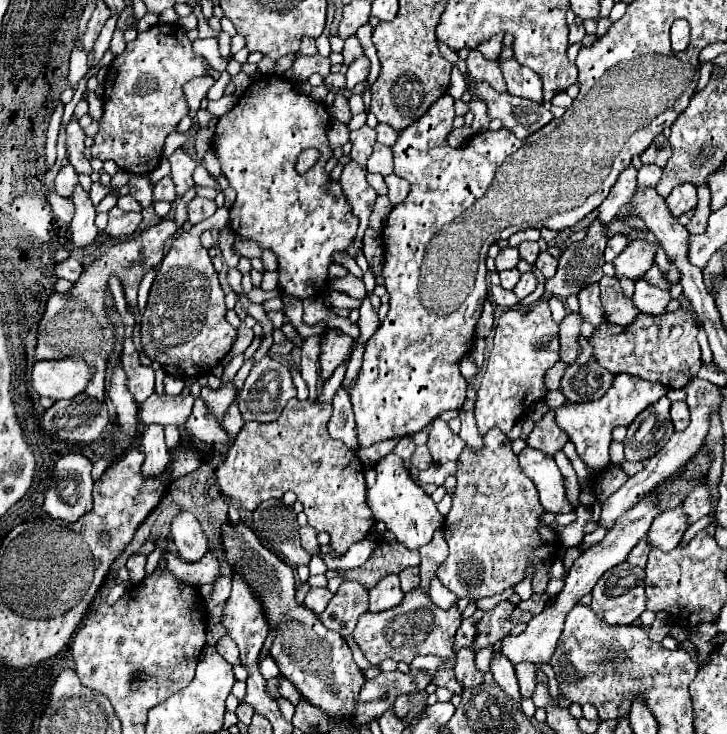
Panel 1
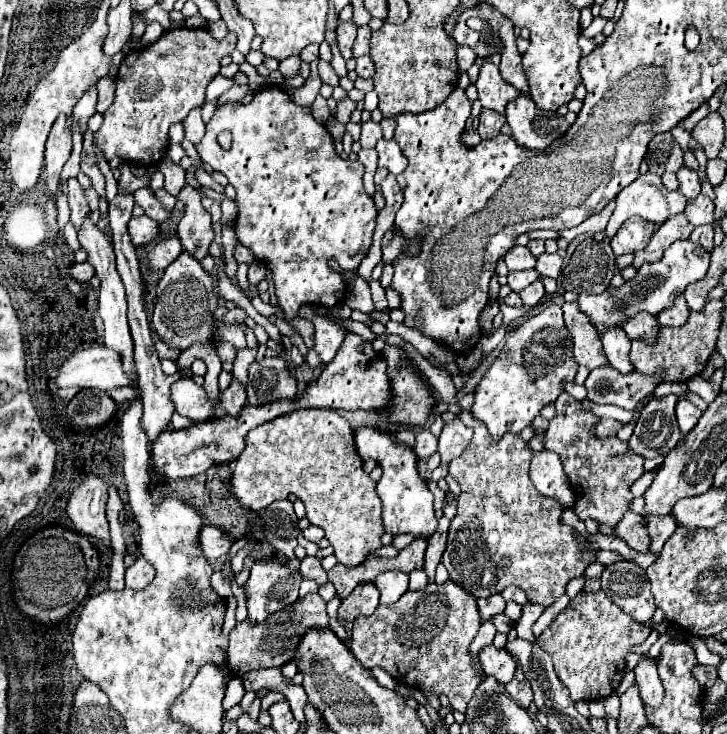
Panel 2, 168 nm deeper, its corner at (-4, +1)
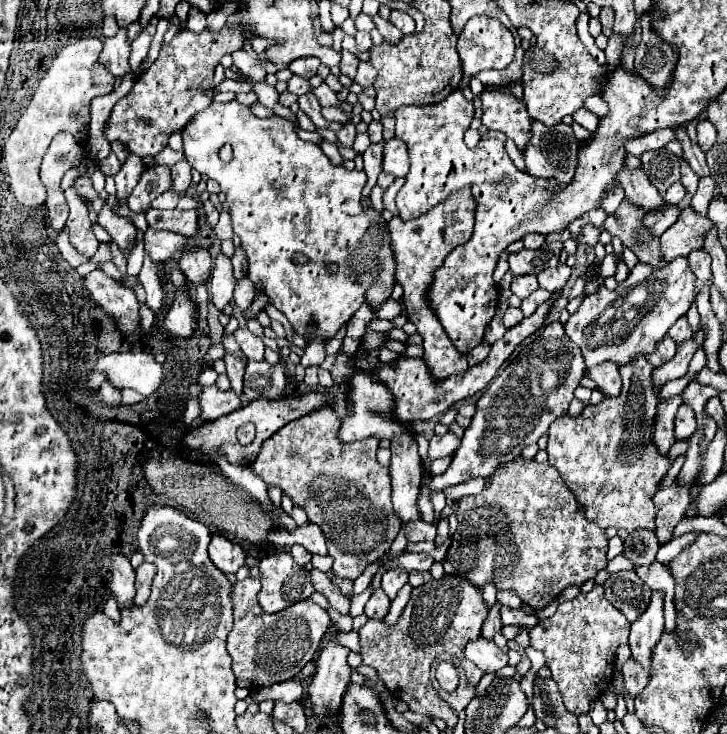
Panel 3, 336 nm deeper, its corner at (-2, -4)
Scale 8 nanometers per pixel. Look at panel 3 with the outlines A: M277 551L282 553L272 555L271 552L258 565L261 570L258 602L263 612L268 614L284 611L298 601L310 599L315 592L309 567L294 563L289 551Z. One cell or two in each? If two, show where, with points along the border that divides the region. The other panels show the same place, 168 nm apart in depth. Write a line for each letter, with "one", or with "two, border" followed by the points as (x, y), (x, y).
A: one

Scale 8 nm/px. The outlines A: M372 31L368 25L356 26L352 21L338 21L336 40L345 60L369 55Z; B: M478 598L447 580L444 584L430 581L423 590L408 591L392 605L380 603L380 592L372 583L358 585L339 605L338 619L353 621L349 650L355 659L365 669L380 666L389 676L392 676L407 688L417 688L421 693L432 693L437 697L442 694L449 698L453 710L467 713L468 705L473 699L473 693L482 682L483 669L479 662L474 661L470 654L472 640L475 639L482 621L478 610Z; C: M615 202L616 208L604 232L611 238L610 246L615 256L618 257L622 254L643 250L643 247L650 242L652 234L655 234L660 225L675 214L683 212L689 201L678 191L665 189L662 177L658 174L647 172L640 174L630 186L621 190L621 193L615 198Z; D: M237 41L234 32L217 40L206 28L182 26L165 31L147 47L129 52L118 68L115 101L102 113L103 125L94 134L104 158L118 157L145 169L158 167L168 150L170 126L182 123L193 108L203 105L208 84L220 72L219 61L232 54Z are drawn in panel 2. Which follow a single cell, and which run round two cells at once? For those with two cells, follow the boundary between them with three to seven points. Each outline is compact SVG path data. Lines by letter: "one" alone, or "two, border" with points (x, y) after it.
A: two, border (358, 27), (351, 46), (351, 53), (354, 57)
B: two, border (380, 603), (371, 613), (358, 616), (354, 621)
C: two, border (659, 225), (651, 223), (640, 216), (631, 216), (611, 239)
D: one

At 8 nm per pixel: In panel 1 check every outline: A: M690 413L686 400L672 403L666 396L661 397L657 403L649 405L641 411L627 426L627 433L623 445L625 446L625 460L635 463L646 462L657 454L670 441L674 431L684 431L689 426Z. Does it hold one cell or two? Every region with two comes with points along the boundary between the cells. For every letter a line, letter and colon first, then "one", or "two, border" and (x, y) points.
A: two, border (671, 402), (669, 415), (674, 430)

